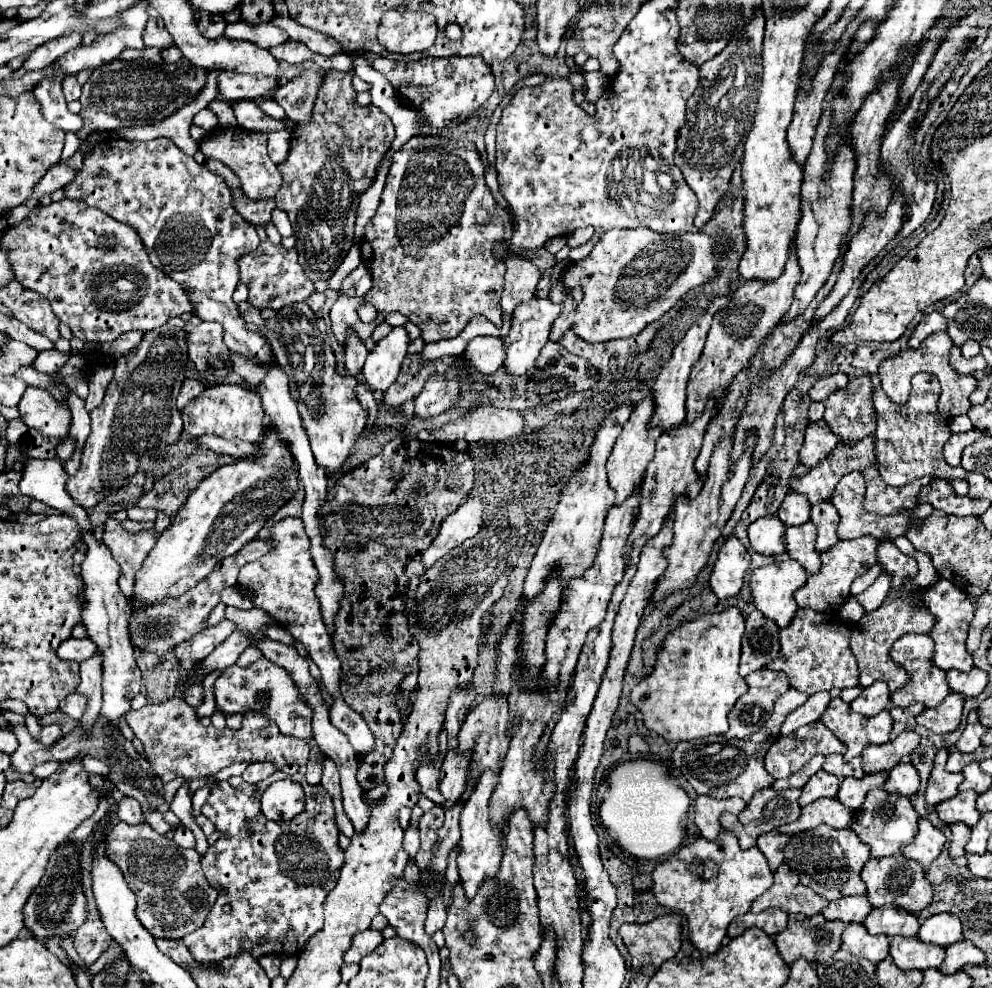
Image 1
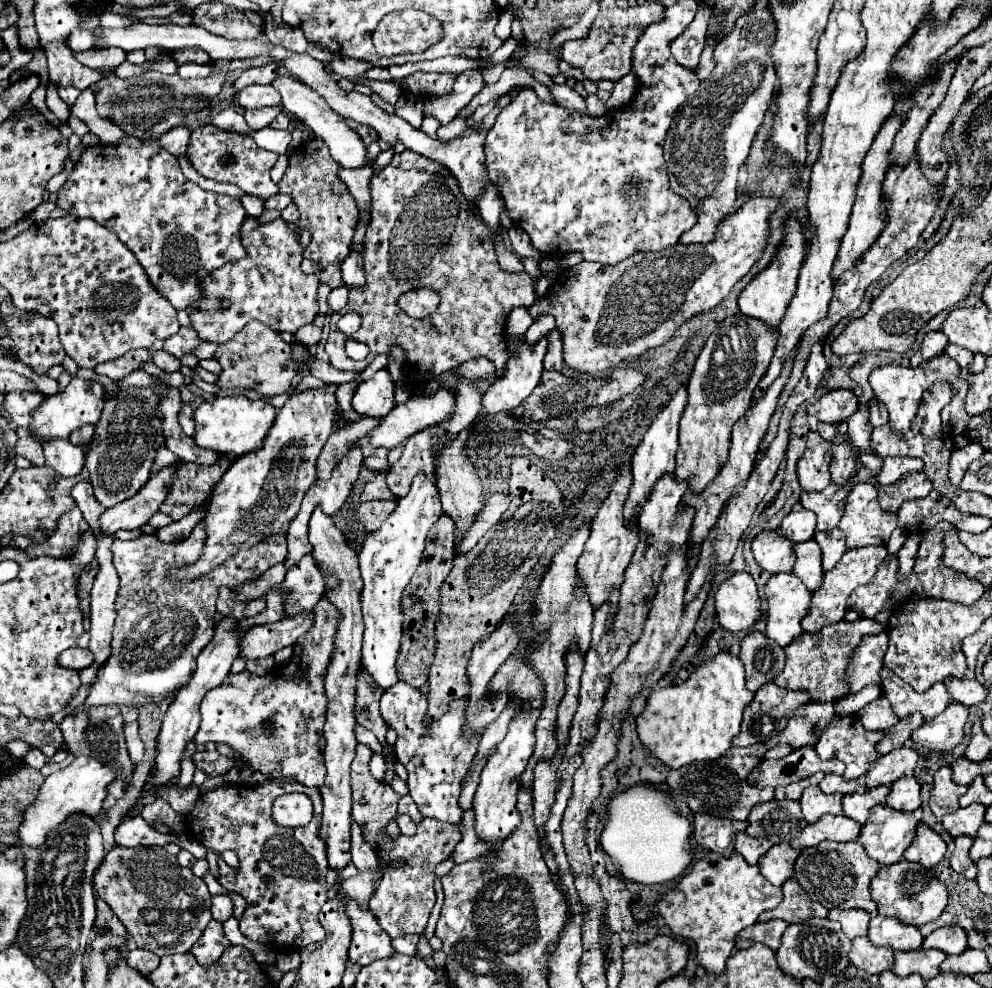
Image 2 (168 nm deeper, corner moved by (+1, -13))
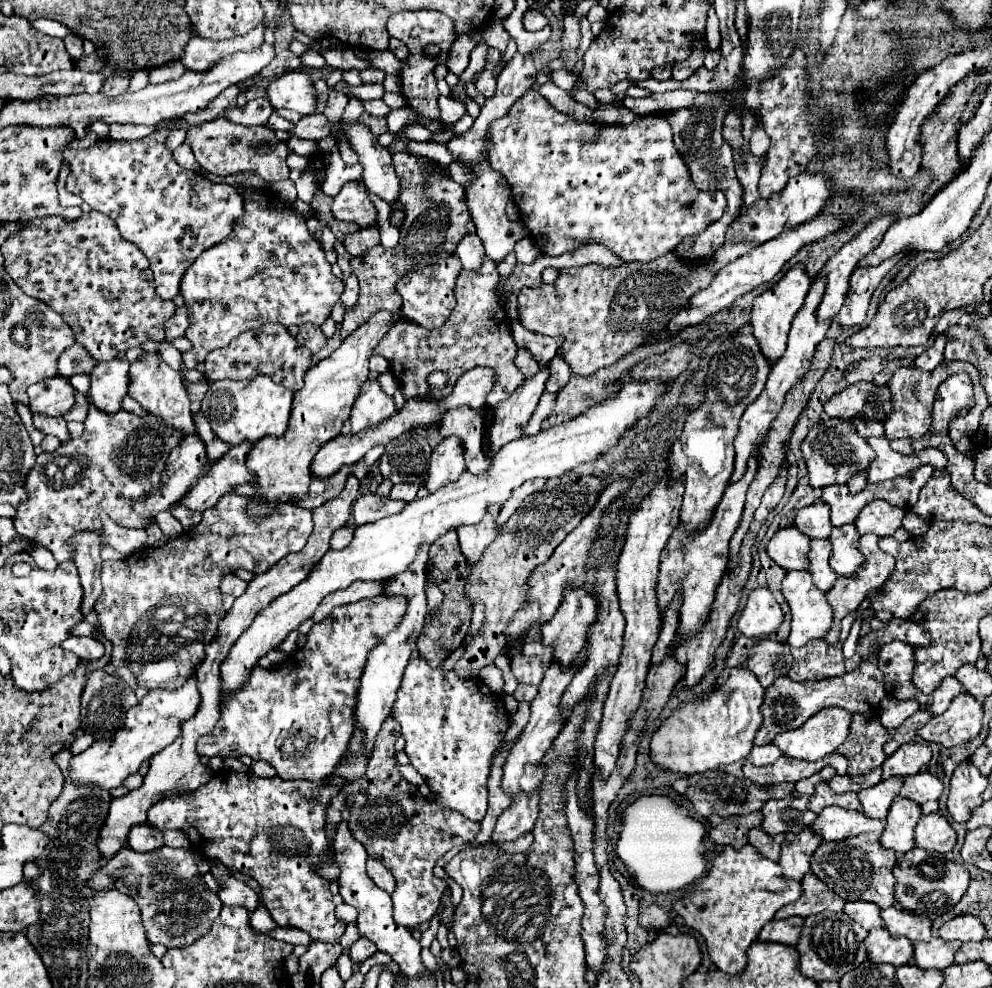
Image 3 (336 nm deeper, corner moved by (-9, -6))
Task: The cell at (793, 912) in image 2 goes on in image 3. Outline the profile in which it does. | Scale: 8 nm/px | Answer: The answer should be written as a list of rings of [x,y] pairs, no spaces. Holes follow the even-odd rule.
[[[811,871],[805,875],[805,879],[801,879],[801,899],[785,905],[783,909],[777,911],[775,919],[787,919],[791,915],[799,915],[799,917],[809,917],[815,913],[821,913],[825,909],[831,911],[841,911],[845,901],[841,901],[839,895],[835,895],[833,891],[829,891],[825,887],[825,883],[821,883]]]

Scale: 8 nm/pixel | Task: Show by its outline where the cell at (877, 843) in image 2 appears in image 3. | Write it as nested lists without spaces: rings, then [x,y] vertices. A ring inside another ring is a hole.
[[[897,797],[893,801],[893,805],[889,807],[887,823],[885,823],[883,835],[879,839],[881,847],[893,849],[897,853],[907,853],[909,849],[913,849],[915,847],[913,833],[915,833],[915,825],[921,815],[923,813],[921,813],[919,803]]]

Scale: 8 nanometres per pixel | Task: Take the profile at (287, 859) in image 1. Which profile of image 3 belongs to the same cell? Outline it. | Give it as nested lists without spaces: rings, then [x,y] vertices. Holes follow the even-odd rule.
[[[217,771],[217,773],[213,775],[213,779],[211,779],[207,785],[199,787],[197,791],[191,791],[191,795],[189,795],[189,793],[171,793],[169,797],[161,799],[159,803],[155,803],[155,805],[149,809],[149,823],[153,823],[153,825],[159,827],[159,829],[181,829],[181,831],[185,831],[185,833],[189,835],[191,845],[197,847],[197,849],[203,849],[203,853],[205,853],[207,859],[219,859],[219,861],[221,861],[223,865],[227,865],[229,869],[235,867],[235,869],[239,869],[241,873],[251,875],[253,879],[257,879],[259,885],[261,885],[261,889],[263,889],[263,903],[265,903],[267,911],[271,913],[273,921],[275,921],[279,927],[297,927],[297,929],[309,933],[313,941],[339,943],[339,939],[341,939],[341,935],[343,935],[343,931],[345,931],[345,923],[341,923],[341,921],[335,917],[335,913],[333,913],[333,911],[335,911],[335,905],[333,905],[333,897],[331,897],[331,891],[329,891],[329,881],[327,881],[327,879],[321,879],[321,875],[317,875],[317,871],[315,871],[317,865],[325,863],[325,861],[329,859],[329,855],[331,855],[331,841],[329,841],[327,835],[325,835],[325,825],[327,825],[327,809],[329,809],[329,803],[333,801],[335,795],[337,795],[337,785],[319,787],[319,785],[315,785],[315,783],[305,783],[305,781],[283,781],[283,779],[277,779],[277,777],[273,777],[273,779],[263,779],[263,777],[253,775],[251,771],[245,771],[245,773]],[[315,793],[319,795],[319,799],[317,799],[317,801],[311,801],[311,795],[315,795]]]

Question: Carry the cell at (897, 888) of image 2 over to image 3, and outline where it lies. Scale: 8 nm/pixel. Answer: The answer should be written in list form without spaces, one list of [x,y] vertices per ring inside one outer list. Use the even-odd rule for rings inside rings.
[[[911,849],[903,855],[897,855],[897,863],[893,867],[895,875],[895,905],[897,909],[905,909],[911,913],[927,915],[929,919],[935,919],[949,909],[953,909],[969,885],[969,871],[963,865],[953,863],[947,855],[925,851],[925,849]]]

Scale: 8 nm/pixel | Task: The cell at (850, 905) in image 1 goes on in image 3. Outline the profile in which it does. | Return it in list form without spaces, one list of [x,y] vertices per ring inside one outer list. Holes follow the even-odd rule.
[[[853,901],[853,903],[845,903],[843,909],[855,923],[859,923],[863,929],[873,929],[873,927],[883,927],[883,919],[879,915],[879,907],[875,903],[869,901]]]

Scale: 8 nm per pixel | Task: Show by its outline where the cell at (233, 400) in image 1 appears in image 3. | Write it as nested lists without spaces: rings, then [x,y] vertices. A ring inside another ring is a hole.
[[[257,375],[251,381],[211,381],[209,391],[203,397],[201,411],[207,415],[213,433],[227,445],[239,445],[243,441],[255,443],[265,435],[281,437],[287,431],[293,393],[265,375]]]

